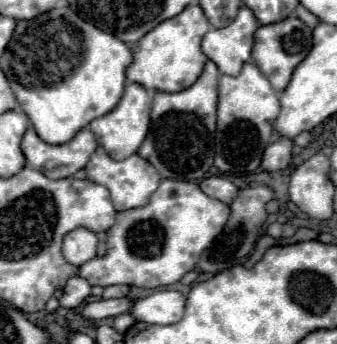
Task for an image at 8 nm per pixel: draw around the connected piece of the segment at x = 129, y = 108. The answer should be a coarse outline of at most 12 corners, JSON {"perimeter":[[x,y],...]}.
{"perimeter":[[128,84],[90,130],[114,160],[136,154],[150,126],[152,96]]}

